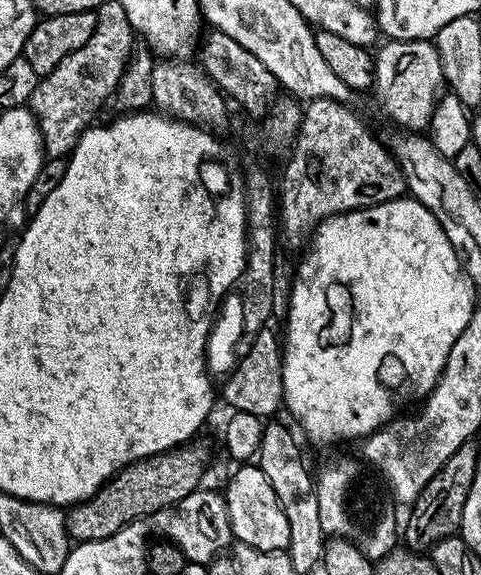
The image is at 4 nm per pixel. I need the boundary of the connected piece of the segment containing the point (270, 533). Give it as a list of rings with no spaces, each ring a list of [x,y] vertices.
[[[243,464],[238,468],[240,470],[228,480],[225,488],[230,537],[236,543],[261,552],[286,550],[291,542],[289,520],[285,520],[281,500],[277,500],[277,492],[273,492],[273,484],[269,484],[265,472],[261,472],[257,464]]]

